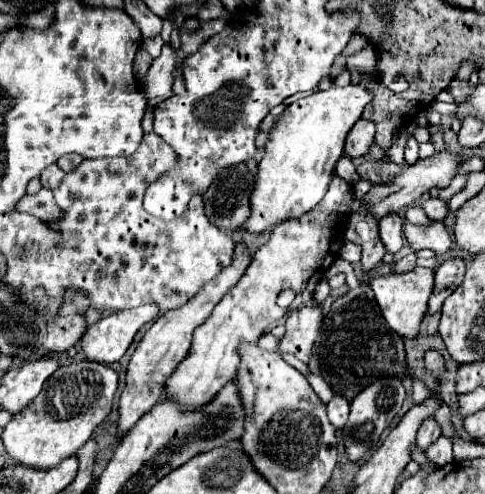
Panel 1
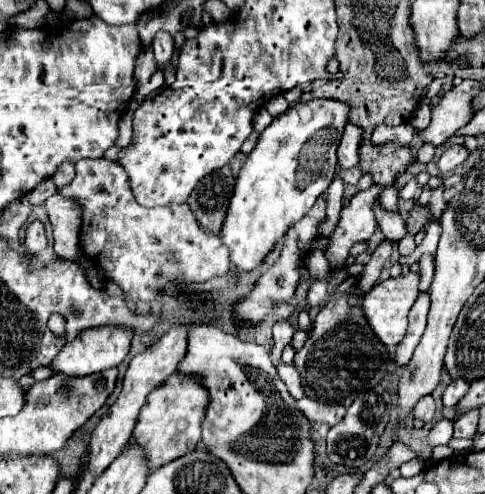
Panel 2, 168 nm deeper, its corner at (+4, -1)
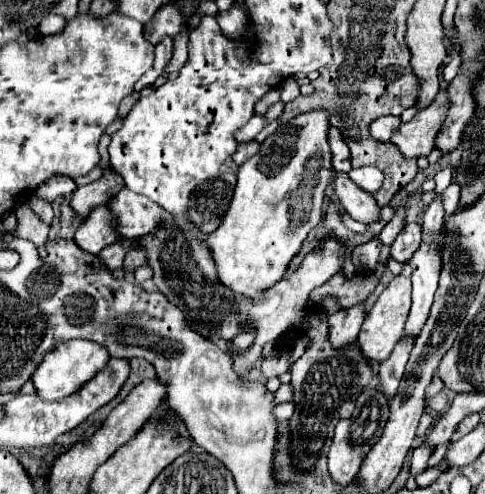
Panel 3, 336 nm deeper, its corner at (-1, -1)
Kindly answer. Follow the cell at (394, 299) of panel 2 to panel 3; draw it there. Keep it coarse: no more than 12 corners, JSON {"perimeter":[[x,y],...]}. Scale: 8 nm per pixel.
{"perimeter":[[394,280],[358,334],[362,354],[382,362],[402,336],[412,282]]}

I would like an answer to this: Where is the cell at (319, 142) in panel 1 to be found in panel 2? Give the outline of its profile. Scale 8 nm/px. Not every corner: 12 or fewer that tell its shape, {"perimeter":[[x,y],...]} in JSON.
{"perimeter":[[297,102],[259,134],[221,240],[253,270],[337,170],[349,104]]}

